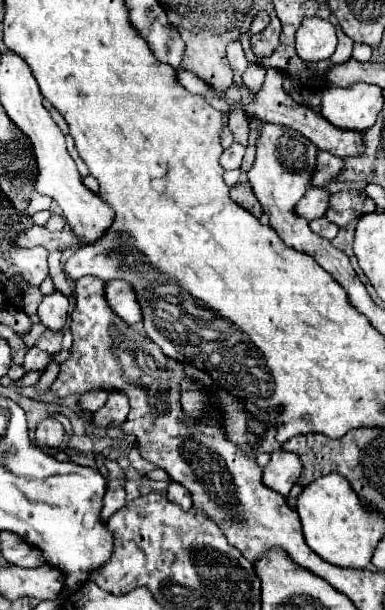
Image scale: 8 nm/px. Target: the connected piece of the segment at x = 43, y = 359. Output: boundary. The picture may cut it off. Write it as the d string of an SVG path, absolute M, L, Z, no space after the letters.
M32 347L32 349L30 349L28 353L26 353L26 371L36 371L36 369L46 369L46 365L48 365L48 361L50 361L50 359L62 361L60 353L58 353L58 355L54 355L54 357L50 357L48 353L40 351L38 347Z

